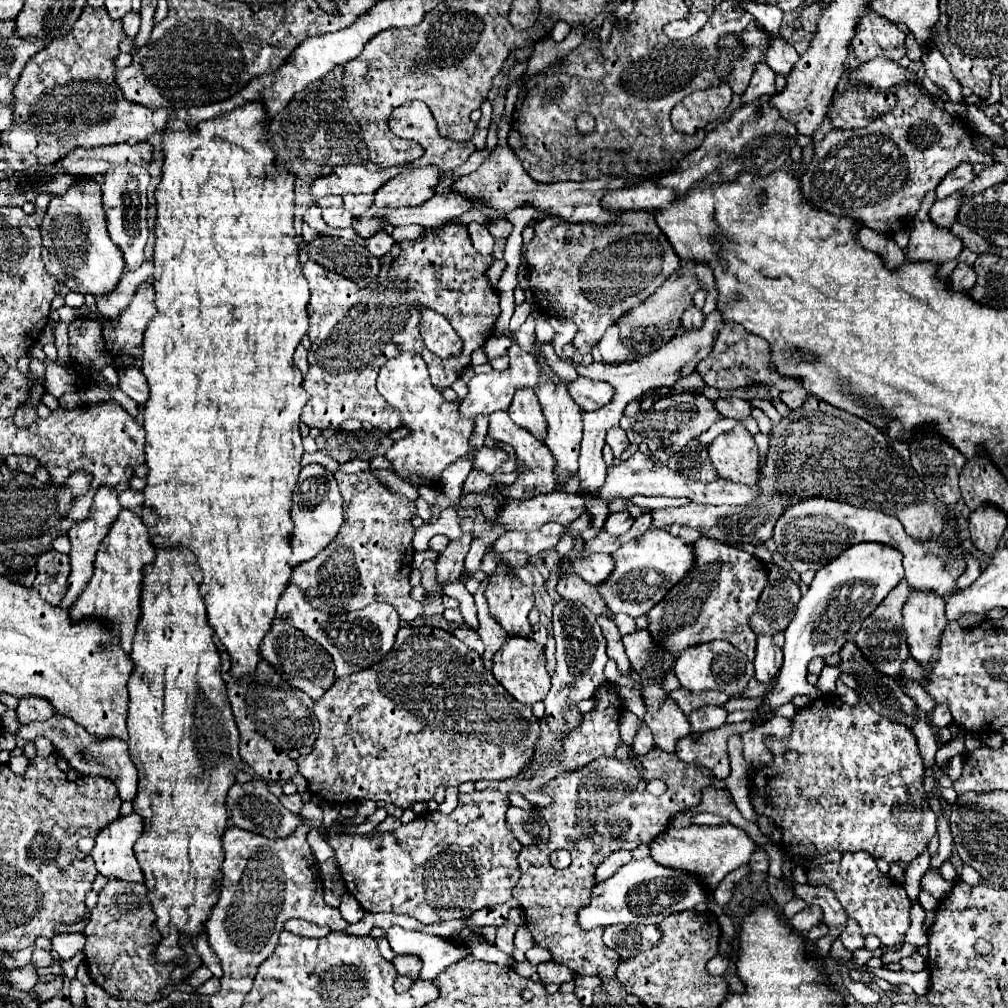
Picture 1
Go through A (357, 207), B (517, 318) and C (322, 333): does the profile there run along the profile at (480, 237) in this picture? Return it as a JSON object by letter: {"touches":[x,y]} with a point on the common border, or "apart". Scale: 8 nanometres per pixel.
{"A":"apart","B":"apart","C":{"touches":[473,244]}}

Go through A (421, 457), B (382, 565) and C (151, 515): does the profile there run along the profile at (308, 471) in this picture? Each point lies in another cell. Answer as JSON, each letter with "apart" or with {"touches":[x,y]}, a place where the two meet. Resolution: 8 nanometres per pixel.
{"A":"apart","B":{"touches":[339,528]},"C":{"touches":[292,519]}}

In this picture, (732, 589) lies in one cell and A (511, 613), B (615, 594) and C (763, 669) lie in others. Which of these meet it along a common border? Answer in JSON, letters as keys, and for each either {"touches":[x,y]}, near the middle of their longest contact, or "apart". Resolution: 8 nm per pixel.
{"A":"apart","B":{"touches":[677,582]},"C":{"touches":[755,647]}}

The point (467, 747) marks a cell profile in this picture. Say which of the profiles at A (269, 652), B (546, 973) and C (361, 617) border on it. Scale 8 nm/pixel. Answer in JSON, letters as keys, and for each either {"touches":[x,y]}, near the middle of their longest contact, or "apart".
{"A":{"touches":[327,690]},"B":"apart","C":{"touches":[378,661]}}

